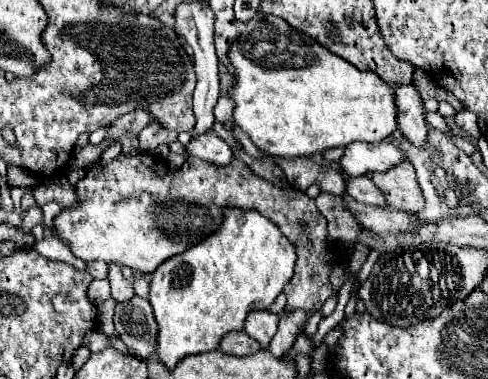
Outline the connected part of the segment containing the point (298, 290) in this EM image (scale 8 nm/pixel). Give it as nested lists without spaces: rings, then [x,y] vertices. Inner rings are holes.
[[[138,153],[136,157],[118,157],[106,165],[94,163],[86,177],[82,177],[76,185],[80,205],[74,209],[64,209],[58,219],[54,221],[56,233],[70,243],[76,257],[82,261],[104,261],[104,263],[118,263],[134,269],[136,273],[152,273],[160,263],[166,259],[184,253],[186,249],[198,245],[208,235],[216,233],[224,219],[224,209],[254,209],[260,215],[268,217],[276,227],[288,237],[288,241],[296,247],[296,267],[294,275],[288,281],[284,293],[288,297],[288,303],[284,307],[284,313],[292,313],[296,309],[302,309],[306,313],[316,313],[324,305],[328,297],[332,297],[336,291],[330,283],[332,269],[340,263],[344,263],[342,257],[338,257],[336,249],[338,243],[328,235],[326,229],[326,217],[316,209],[314,199],[310,199],[304,191],[298,191],[290,185],[278,187],[276,183],[270,183],[258,175],[254,175],[248,165],[240,159],[232,159],[226,167],[214,165],[208,161],[202,161],[198,157],[190,157],[180,169],[170,169],[158,155],[146,155]]]

